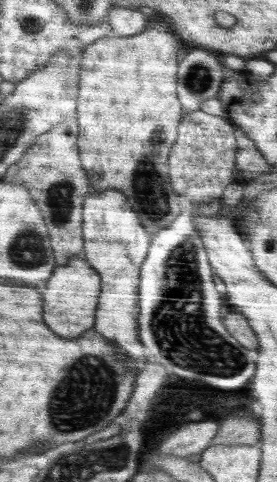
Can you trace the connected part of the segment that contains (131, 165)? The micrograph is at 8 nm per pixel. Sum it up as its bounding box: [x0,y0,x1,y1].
[78,16,183,236]

